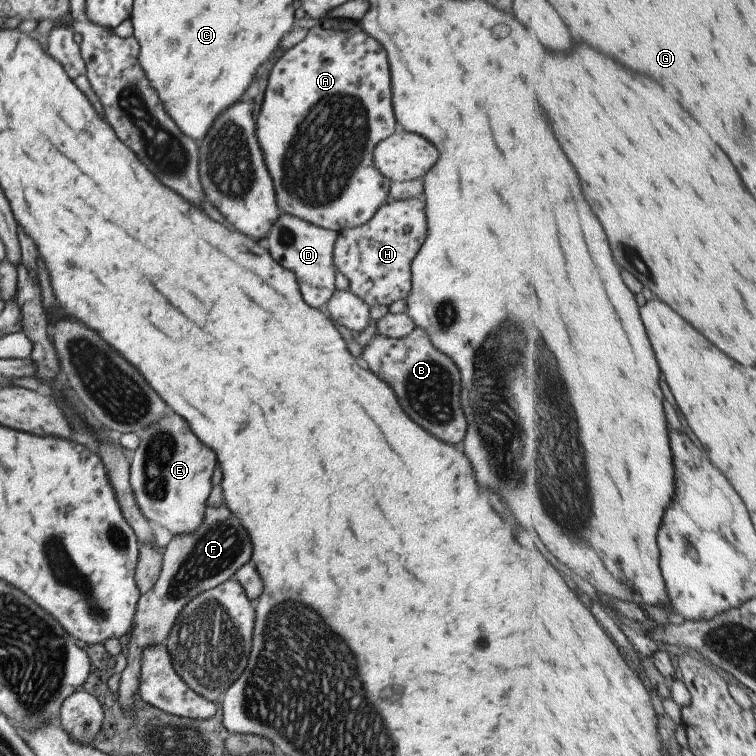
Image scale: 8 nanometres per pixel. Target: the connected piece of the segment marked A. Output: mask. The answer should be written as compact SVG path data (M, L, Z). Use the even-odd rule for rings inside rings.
M326 16L308 30L308 34L302 42L284 52L284 56L274 64L266 86L268 88L266 88L266 94L264 94L264 100L262 100L262 110L259 112L260 116L256 118L256 136L258 144L262 148L262 154L264 154L265 165L271 174L275 186L279 208L282 208L283 213L297 216L310 224L315 224L337 233L342 232L342 230L352 230L366 224L380 210L380 206L384 206L389 200L388 193L392 183L390 179L384 178L376 170L373 156L376 145L380 144L385 138L392 136L396 130L394 108L392 108L392 80L390 80L390 68L388 68L388 60L386 60L386 50L372 36L368 36L356 21Z

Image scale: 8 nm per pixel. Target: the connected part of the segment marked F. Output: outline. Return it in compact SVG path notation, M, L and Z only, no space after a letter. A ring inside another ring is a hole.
M208 505L204 522L196 528L196 532L172 536L163 552L158 580L150 590L140 595L134 627L129 634L128 663L121 673L118 690L118 702L126 714L132 714L134 696L139 692L142 652L148 646L165 644L178 614L192 598L230 580L237 570L240 570L247 562L250 563L252 544L244 532L244 528L240 528L240 524L236 524L236 518L232 514L228 514L224 510L224 506L219 505L214 510L214 507Z

